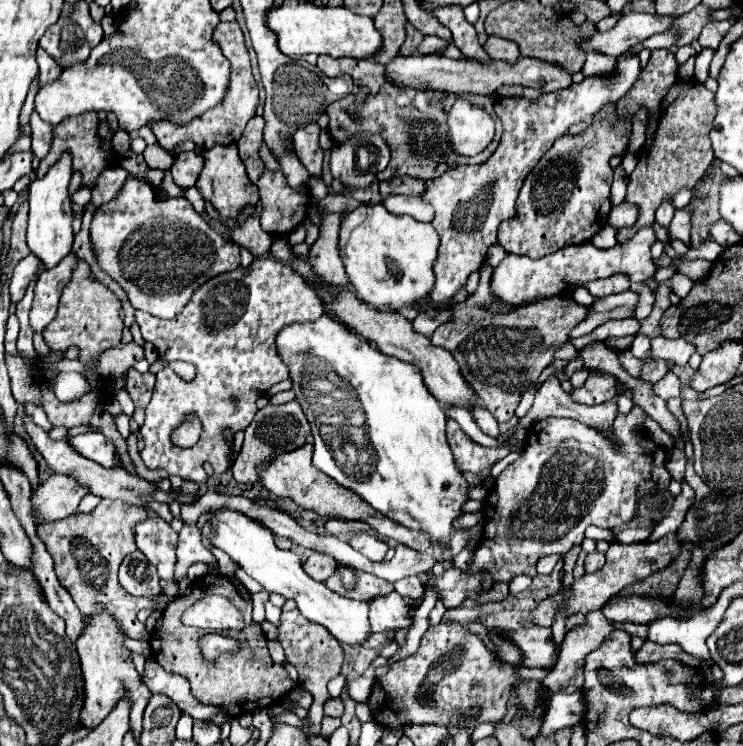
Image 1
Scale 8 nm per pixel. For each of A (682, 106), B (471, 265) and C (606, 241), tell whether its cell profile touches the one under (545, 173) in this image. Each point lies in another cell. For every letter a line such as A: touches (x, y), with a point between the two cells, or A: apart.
A: touches (619, 117)
B: touches (522, 184)
C: touches (598, 230)

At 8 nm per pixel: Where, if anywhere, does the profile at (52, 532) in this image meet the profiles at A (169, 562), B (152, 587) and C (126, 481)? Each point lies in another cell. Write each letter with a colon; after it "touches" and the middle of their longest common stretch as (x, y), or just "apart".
A: touches (134, 530)
B: touches (126, 589)
C: touches (129, 503)

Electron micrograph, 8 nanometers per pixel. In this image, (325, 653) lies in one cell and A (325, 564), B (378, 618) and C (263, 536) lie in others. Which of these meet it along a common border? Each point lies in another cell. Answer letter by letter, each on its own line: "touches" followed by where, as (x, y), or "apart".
A: apart
B: apart
C: touches (319, 624)

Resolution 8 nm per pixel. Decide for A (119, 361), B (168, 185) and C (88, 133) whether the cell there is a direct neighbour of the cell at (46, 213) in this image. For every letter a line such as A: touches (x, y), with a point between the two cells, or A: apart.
A: apart
B: apart
C: touches (57, 159)

